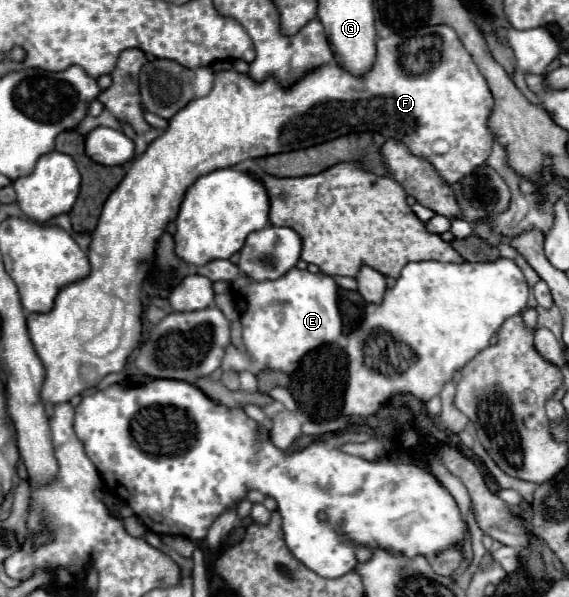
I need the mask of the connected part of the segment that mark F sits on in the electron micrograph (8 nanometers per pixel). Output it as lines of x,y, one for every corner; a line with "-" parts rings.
426,26
422,30
416,32
416,36
410,36
410,38
404,38
400,34
390,34
386,38
378,38
376,42
376,48
378,48
378,54
376,54
376,62
374,66
360,74
360,76
354,76
350,74
346,68
342,68
340,64
322,64
318,68
312,68
310,72
306,72
302,78
298,78
292,86
282,86
282,82
278,82
274,76
268,76
266,80
262,82
256,82
252,80
248,74
238,74
234,70
224,70
224,72
216,72
216,80
214,80
214,88
210,94
202,96
202,98
196,98
192,102
188,102
178,114
174,114
174,118
170,118
168,122
168,128
164,130
162,136
158,136
156,140
150,142
150,146
146,148
144,154
140,154
132,164
130,164
130,170
126,172
124,180
118,184
118,188
108,196
108,200
104,202
104,210
98,218
98,224
92,232
92,244
90,244
90,250
88,250
88,258
90,258
90,274
82,280
76,280
72,284
66,284
56,300
54,300
54,308
46,314
28,314
28,332
30,332
30,340
34,344
34,350
36,354
40,356
44,368
46,368
46,380
44,380
44,386
42,386
42,400
46,402
52,402
52,404
58,404
58,402
68,402
72,396
88,390
88,388
94,388
98,386
104,376
108,376
110,372
122,372
122,368
126,366
126,360
128,356
132,354
132,350
140,344
140,336
142,336
142,302
140,302
140,292
142,292
142,282
150,270
150,262
154,262
154,254
156,254
156,246
158,246
158,240
160,236
166,232
166,226
170,222
176,220
178,216
178,208
180,208
180,202
184,198
184,192
188,190
188,186
202,174
208,174
210,170
218,170
218,168
228,168
228,166
236,166
244,160
254,160
254,158
262,158
262,156
270,156
270,154
280,154
280,152
292,152
292,150
300,150
300,148
310,148
310,146
316,146
316,144
322,144
322,142
328,142
328,140
334,140
334,138
340,138
340,136
346,136
346,134
352,134
352,132
376,132
380,130
382,134
386,136
394,136
398,140
402,140
412,154
420,156
420,158
426,158
428,162
434,164
434,168
438,170
438,174
442,178
446,178
450,184
458,182
462,176
470,174
474,168
482,166
490,152
492,152
492,144
494,144
494,134
492,130
488,128
488,118
492,114
492,108
494,108
494,98
490,94
490,88
486,84
486,80
482,78
480,70
474,66
470,54
464,50
464,46
458,42
458,36
454,34
452,28
448,26

